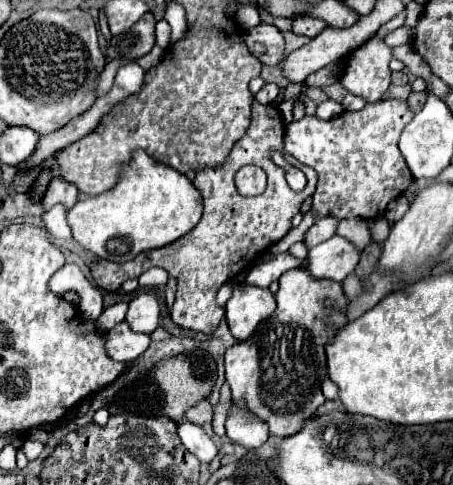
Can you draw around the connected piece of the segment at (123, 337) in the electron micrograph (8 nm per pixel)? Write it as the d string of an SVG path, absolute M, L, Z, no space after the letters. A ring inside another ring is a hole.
M127 321L115 325L109 333L107 333L107 353L111 353L111 359L115 361L133 361L139 355L143 355L147 351L151 343L151 335L149 333L135 333Z

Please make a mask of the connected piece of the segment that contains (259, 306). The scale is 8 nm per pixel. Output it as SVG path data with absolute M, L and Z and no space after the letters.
M237 285L225 305L225 311L231 335L237 341L245 341L257 325L275 311L275 297L269 289Z

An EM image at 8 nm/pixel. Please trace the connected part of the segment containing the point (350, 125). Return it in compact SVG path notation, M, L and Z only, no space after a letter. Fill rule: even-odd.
M379 101L365 105L361 111L343 111L335 119L319 119L317 115L305 115L299 121L293 121L287 125L285 135L285 153L299 159L303 165L309 165L317 171L319 183L317 191L313 193L313 213L317 219L325 215L333 215L337 219L347 217L361 217L361 219L377 219L383 217L387 211L387 205L403 195L407 187L413 183L411 171L407 171L405 159L399 153L397 141L405 125L413 119L413 113L407 109L405 101Z

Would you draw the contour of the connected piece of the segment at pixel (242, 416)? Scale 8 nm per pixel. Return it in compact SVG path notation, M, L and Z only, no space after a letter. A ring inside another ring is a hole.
M235 403L231 407L231 415L227 417L225 429L227 437L245 449L257 449L269 437L267 425L261 419L255 419L255 415L249 415L247 409L235 407Z

